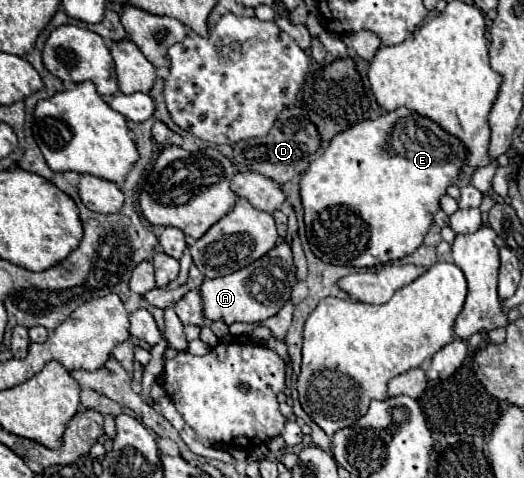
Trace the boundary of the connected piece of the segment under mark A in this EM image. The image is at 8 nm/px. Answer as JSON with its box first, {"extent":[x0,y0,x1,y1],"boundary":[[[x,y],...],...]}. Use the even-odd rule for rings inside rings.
{"extent":[201,242,297,326],"boundary":[[[281,242],[253,264],[241,268],[239,272],[213,280],[207,278],[201,286],[205,318],[213,322],[223,320],[227,326],[233,322],[249,322],[249,324],[261,322],[265,318],[275,316],[283,308],[295,284],[297,284],[297,268],[293,264],[291,246],[287,242]]]}

